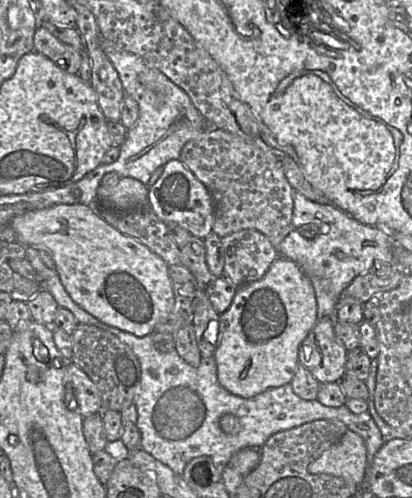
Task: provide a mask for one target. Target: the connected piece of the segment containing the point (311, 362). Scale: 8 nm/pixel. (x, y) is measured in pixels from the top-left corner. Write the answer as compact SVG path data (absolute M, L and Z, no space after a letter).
M319 318L299 348L299 362L320 383L339 383L345 375L348 351L335 334L334 320Z

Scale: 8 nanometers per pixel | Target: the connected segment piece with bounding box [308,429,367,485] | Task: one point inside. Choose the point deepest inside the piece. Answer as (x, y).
(347, 459)

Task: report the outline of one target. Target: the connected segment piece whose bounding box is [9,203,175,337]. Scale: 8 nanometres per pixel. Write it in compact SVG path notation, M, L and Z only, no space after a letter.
M79 203L57 204L48 208L27 211L19 214L11 219L9 226L14 230L16 234L16 242L19 242L24 246L30 246L36 249L43 249L50 253L55 262L55 269L59 275L61 283L63 284L71 298L81 308L86 310L88 313L96 317L101 322L116 327L120 330L129 332L135 336L143 337L151 334L157 325L168 321L175 303L172 283L168 270L169 266L161 257L152 252L147 246L140 243L135 238L120 232L115 227L107 223L97 211L95 206Z

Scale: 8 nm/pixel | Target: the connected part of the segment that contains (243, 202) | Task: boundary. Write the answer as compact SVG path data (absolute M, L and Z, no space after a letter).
M210 130L188 141L178 158L210 192L214 202L212 232L220 238L244 229L255 229L264 234L277 248L291 230L293 215L293 188L277 159L262 149L247 143L241 137L225 130Z

